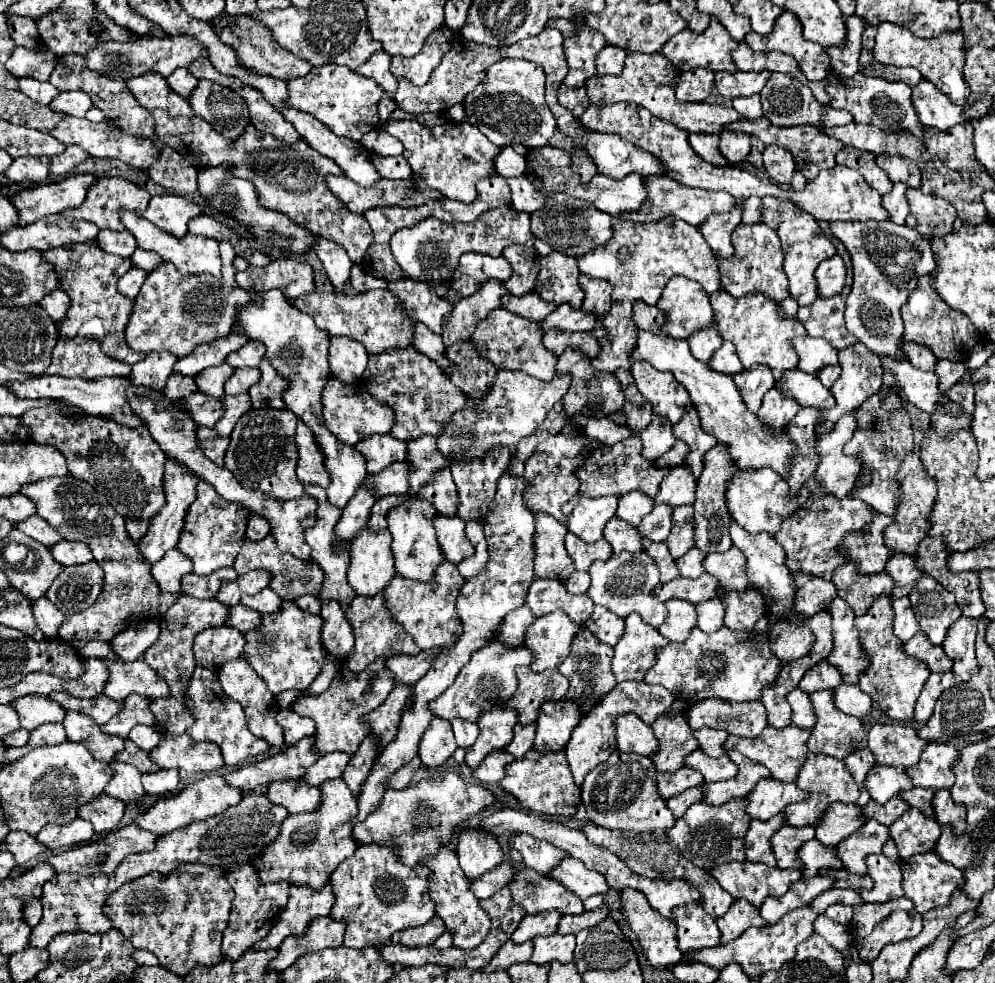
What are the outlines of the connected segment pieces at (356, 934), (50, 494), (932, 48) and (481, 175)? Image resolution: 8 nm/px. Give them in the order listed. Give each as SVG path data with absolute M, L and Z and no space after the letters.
M359 845L357 851L331 873L333 893L337 897L331 917L347 923L345 947L361 949L369 943L383 945L393 933L425 925L435 915L435 907L429 897L431 869L425 865L407 867L397 853L395 845Z
M69 475L69 479L45 479L45 483L31 483L21 493L29 495L33 499L33 503L37 503L37 513L49 525L53 525L57 531L61 531L63 539L89 543L99 567L105 571L105 587L103 587L103 593L97 597L97 603L93 603L93 607L89 607L87 611L81 611L77 615L67 617L65 623L61 625L61 639L65 639L65 641L75 641L75 639L77 641L93 641L93 639L99 639L99 641L109 643L109 639L113 639L113 635L117 635L117 631L123 631L125 627L129 627L129 625L125 625L125 621L159 617L183 595L183 593L175 593L175 595L173 593L161 593L157 581L151 575L151 565L145 563L145 557L137 549L137 543L125 531L123 515L119 515L101 493L97 493L93 487L89 487L89 483L79 481L73 475Z
M881 23L877 25L877 37L873 47L875 61L883 65L895 65L895 67L915 67L921 71L921 75L931 81L941 93L945 93L953 103L965 105L967 101L967 83L963 79L963 63L965 63L965 39L961 31L945 31L939 37L921 39L913 35L907 27L893 25L893 23Z
M387 119L383 129L401 139L405 145L403 157L409 161L411 169L447 199L473 203L473 199L477 199L477 181L495 175L495 157L501 147L489 143L489 139L471 123L449 121L439 127L425 127L417 119Z

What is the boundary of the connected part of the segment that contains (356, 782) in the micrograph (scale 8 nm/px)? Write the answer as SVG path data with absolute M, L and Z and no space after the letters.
M369 733L361 747L357 749L357 753L351 757L345 773L343 773L343 779L345 783L351 787L351 791L357 795L361 791L361 783L365 783L371 767L373 767L373 761L379 753L379 747L381 747L381 739L373 733Z

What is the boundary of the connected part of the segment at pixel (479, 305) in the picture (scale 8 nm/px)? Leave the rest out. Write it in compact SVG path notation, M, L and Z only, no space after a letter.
M489 279L489 283L481 287L481 291L455 303L453 311L449 313L449 319L445 319L445 345L449 347L459 339L469 339L475 331L475 323L485 319L491 309L501 307L501 297L505 293L509 291L501 281Z

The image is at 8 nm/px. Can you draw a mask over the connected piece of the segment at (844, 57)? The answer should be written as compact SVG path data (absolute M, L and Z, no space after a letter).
M857 15L847 19L847 43L845 47L829 47L827 55L831 57L831 67L837 75L853 75L859 71L859 53L861 53L861 35L867 27L865 19Z

